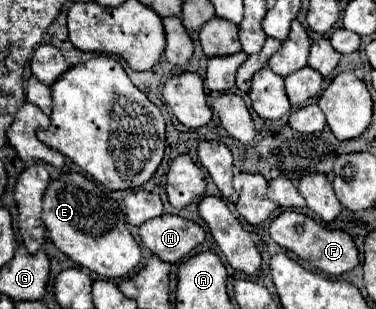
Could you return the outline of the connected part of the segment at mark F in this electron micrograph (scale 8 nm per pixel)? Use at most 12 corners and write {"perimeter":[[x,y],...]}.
{"perimeter":[[282,212],[270,236],[328,276],[358,266],[344,230]]}

